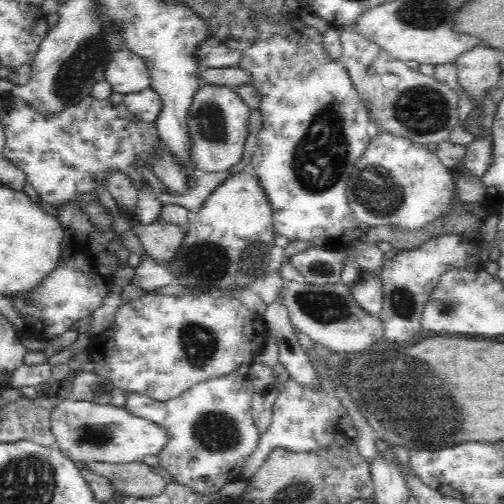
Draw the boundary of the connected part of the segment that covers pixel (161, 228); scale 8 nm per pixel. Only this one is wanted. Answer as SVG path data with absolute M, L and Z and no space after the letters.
M161 216L154 222L142 224L138 232L138 238L146 254L154 260L164 260L164 264L174 256L184 235L184 230L166 222Z

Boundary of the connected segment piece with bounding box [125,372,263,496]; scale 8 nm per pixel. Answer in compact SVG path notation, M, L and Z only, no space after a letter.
M234 372L229 376L215 377L207 382L196 384L192 390L166 402L150 400L148 396L131 393L130 396L126 396L125 409L128 412L134 412L134 416L142 417L165 430L168 442L156 454L156 458L159 466L168 472L169 479L165 479L167 483L181 484L194 494L206 496L208 493L218 494L226 484L238 480L236 478L240 476L246 460L250 459L258 449L263 432L258 430L258 425L252 416L253 392L253 385L249 378Z

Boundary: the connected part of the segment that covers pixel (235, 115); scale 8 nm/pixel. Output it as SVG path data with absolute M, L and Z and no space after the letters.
M206 84L194 93L187 114L187 133L189 134L189 158L201 174L224 174L231 172L236 164L244 159L244 146L248 140L251 125L248 122L250 108L225 85Z

